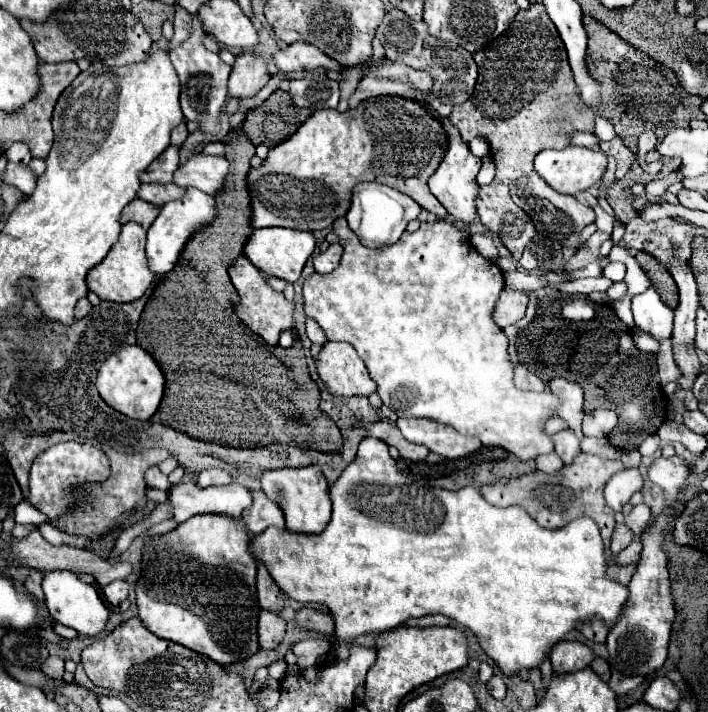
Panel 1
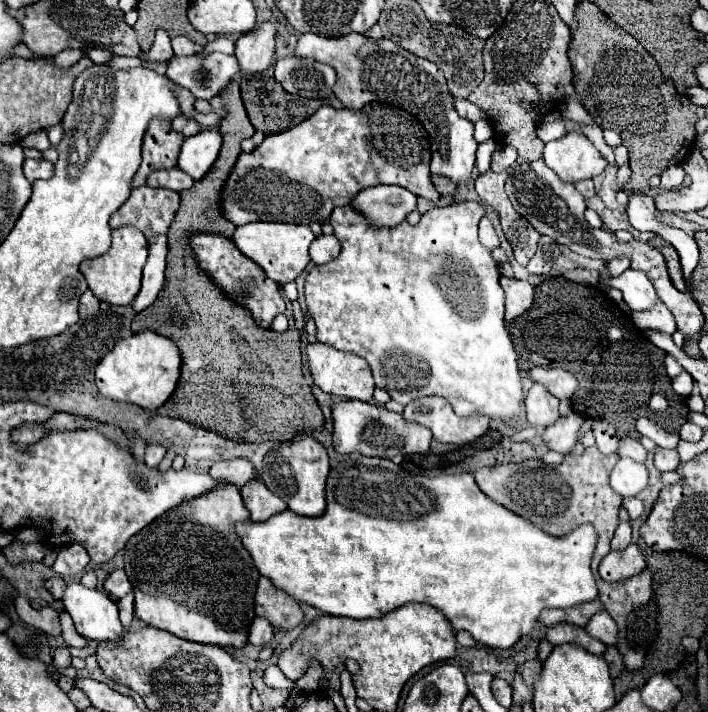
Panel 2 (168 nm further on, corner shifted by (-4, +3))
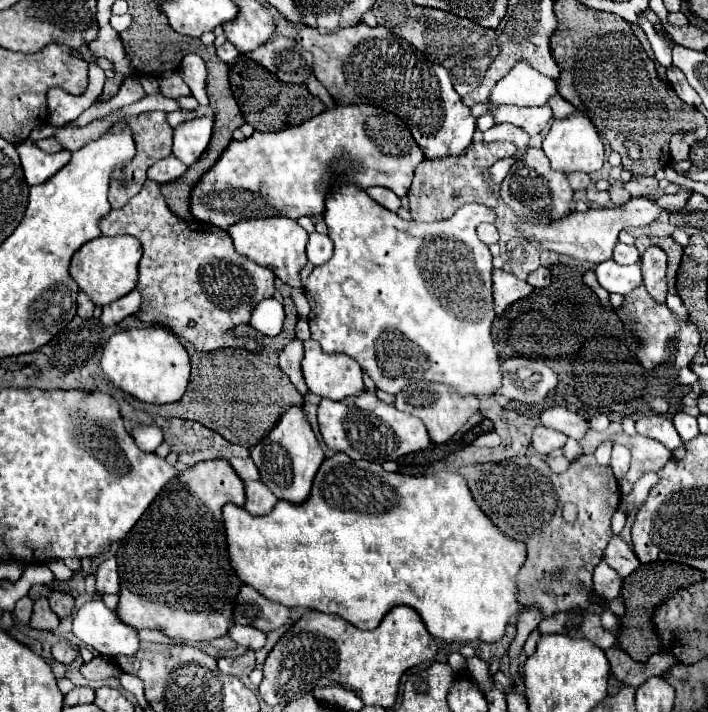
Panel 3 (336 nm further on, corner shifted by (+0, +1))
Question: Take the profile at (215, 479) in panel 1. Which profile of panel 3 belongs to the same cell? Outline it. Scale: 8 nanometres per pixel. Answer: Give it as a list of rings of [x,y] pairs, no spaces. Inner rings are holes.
[[[230,458],[230,464],[242,480],[258,480],[260,478],[258,468],[252,462],[252,458]]]

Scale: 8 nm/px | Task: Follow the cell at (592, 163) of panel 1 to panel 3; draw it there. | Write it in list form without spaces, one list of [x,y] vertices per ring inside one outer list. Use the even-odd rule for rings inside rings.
[[[576,112],[568,118],[554,118],[552,128],[548,136],[542,142],[542,150],[546,152],[550,164],[554,170],[564,170],[566,174],[570,172],[596,172],[604,164],[604,144],[602,138],[596,130],[596,126],[590,122],[590,118],[584,112]]]

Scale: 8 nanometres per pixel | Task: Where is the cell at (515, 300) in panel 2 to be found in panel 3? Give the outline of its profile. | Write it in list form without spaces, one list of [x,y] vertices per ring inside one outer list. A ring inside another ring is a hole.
[[[492,270],[492,290],[494,290],[494,306],[500,316],[512,302],[526,298],[532,292],[528,282],[518,280],[514,274],[506,270]]]

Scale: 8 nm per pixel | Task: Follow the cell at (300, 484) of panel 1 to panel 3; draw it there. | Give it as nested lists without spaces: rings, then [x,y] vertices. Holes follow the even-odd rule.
[[[290,406],[284,410],[270,434],[252,448],[250,456],[260,470],[262,482],[274,492],[274,496],[280,500],[290,500],[294,504],[300,504],[308,498],[316,470],[324,460],[324,452],[300,406]]]

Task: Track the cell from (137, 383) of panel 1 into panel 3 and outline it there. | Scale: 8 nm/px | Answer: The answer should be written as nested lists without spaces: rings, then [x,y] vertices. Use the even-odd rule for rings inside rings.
[[[164,326],[130,328],[116,332],[104,344],[100,368],[110,384],[150,404],[168,404],[180,400],[180,396],[186,392],[190,376],[190,360],[186,348],[182,346],[180,338]]]

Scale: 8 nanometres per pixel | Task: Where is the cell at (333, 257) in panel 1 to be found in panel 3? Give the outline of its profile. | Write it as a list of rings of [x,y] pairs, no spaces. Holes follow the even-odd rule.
[[[312,232],[310,240],[308,240],[308,246],[306,246],[306,254],[308,254],[308,260],[314,266],[320,266],[320,264],[328,262],[330,256],[332,256],[332,240],[330,240],[330,236]]]

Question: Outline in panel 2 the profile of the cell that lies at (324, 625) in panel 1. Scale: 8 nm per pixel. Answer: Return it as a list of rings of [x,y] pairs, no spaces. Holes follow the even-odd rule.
[[[260,576],[258,580],[254,608],[256,616],[264,616],[276,628],[290,630],[302,624],[302,610],[298,602],[284,590],[276,588],[266,576]]]

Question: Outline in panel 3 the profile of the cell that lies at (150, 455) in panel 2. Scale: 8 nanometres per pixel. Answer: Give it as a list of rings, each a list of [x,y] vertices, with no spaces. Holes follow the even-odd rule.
[[[140,424],[132,430],[132,438],[136,442],[136,446],[144,452],[154,452],[160,442],[162,442],[162,430],[158,426],[146,426],[146,424]]]

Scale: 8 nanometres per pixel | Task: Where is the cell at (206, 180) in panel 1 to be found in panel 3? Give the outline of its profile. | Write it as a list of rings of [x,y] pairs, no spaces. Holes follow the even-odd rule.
[[[202,116],[188,122],[182,122],[174,128],[174,148],[172,152],[180,158],[186,166],[196,162],[200,154],[206,150],[210,136],[212,136],[212,118]]]

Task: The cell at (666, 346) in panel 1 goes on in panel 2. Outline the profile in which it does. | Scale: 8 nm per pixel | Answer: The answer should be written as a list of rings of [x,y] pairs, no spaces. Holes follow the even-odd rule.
[[[658,302],[656,308],[652,308],[648,312],[632,312],[632,322],[636,324],[636,328],[650,328],[650,330],[656,330],[656,332],[662,332],[668,336],[672,336],[676,332],[674,316],[662,302]]]

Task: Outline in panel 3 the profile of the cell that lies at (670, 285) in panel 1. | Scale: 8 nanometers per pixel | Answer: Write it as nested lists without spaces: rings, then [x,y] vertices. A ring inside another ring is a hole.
[[[670,236],[668,238],[652,238],[652,244],[660,246],[668,254],[668,274],[666,274],[668,292],[676,294],[676,272],[678,272],[680,260],[682,260],[682,246]]]

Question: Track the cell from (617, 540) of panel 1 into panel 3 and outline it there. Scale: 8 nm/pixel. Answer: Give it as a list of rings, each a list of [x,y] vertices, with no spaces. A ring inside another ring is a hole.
[[[614,536],[608,542],[608,546],[604,550],[604,562],[608,566],[612,566],[620,578],[630,576],[640,566],[640,560],[636,558],[634,550],[620,536]]]

